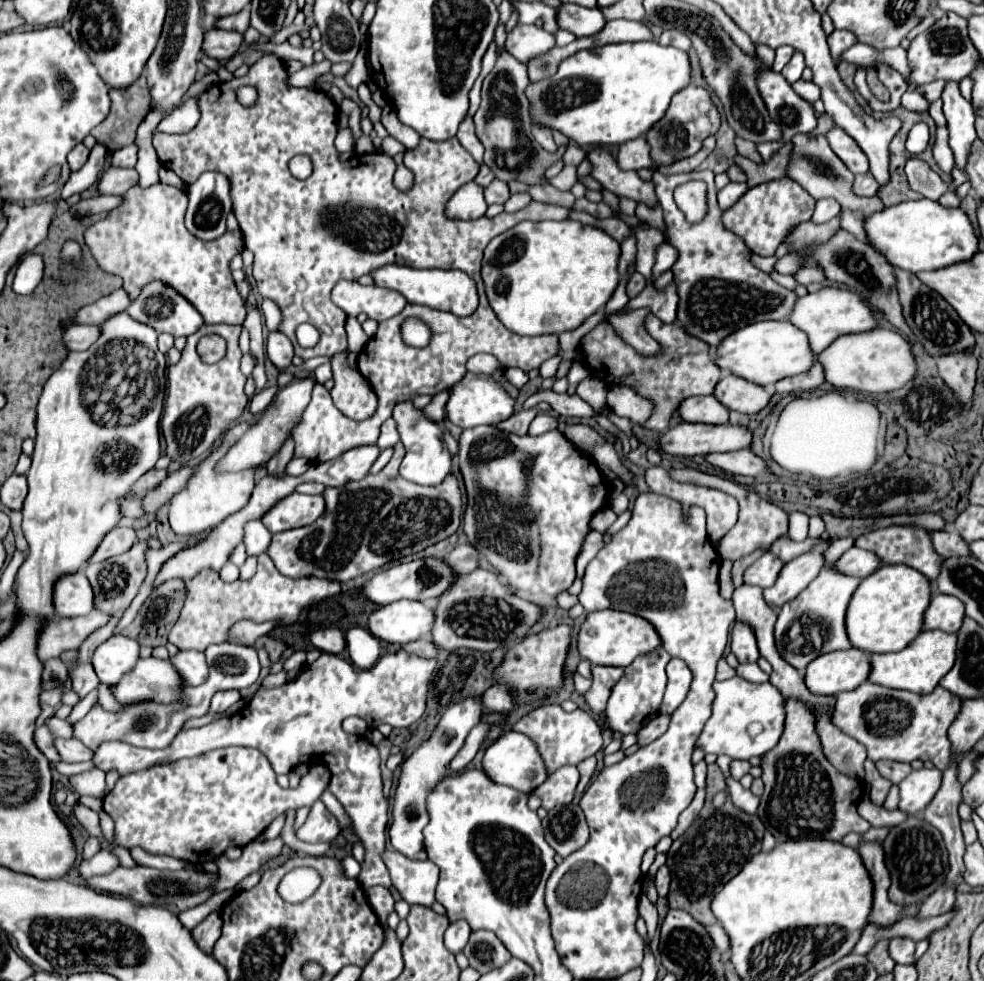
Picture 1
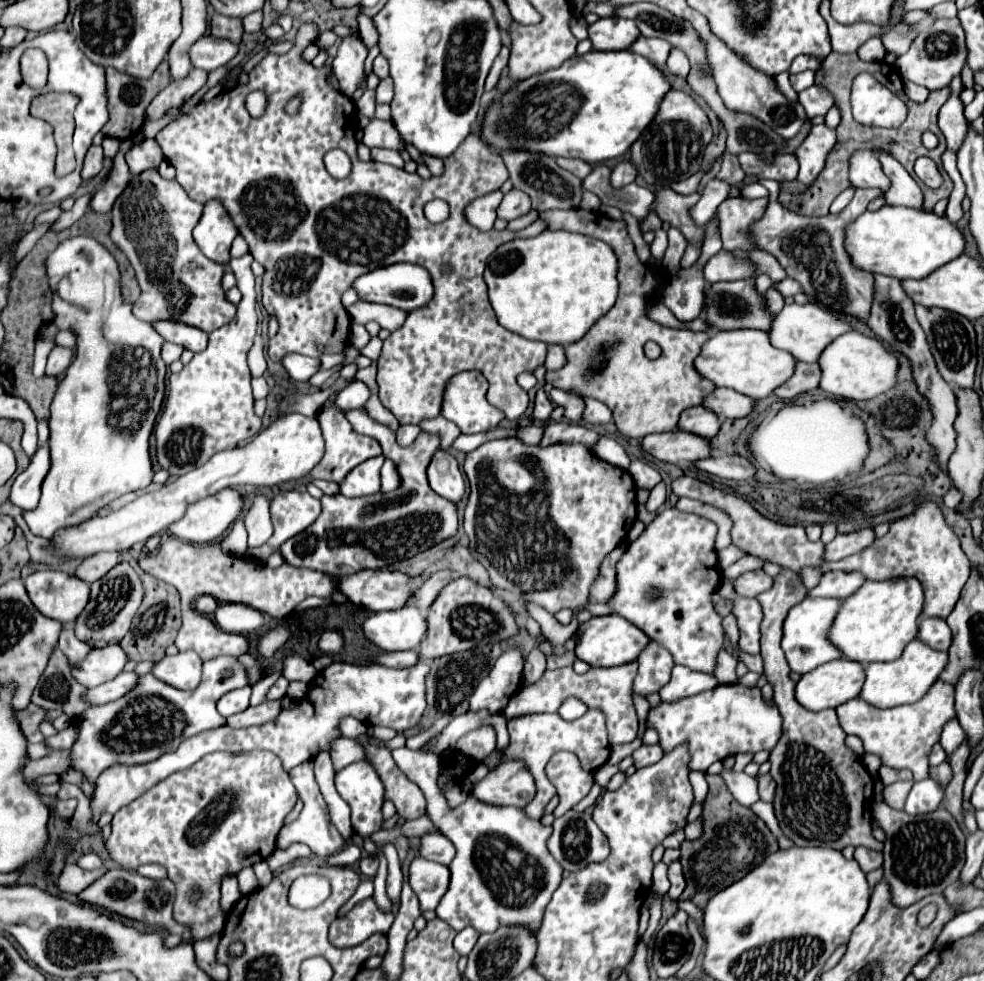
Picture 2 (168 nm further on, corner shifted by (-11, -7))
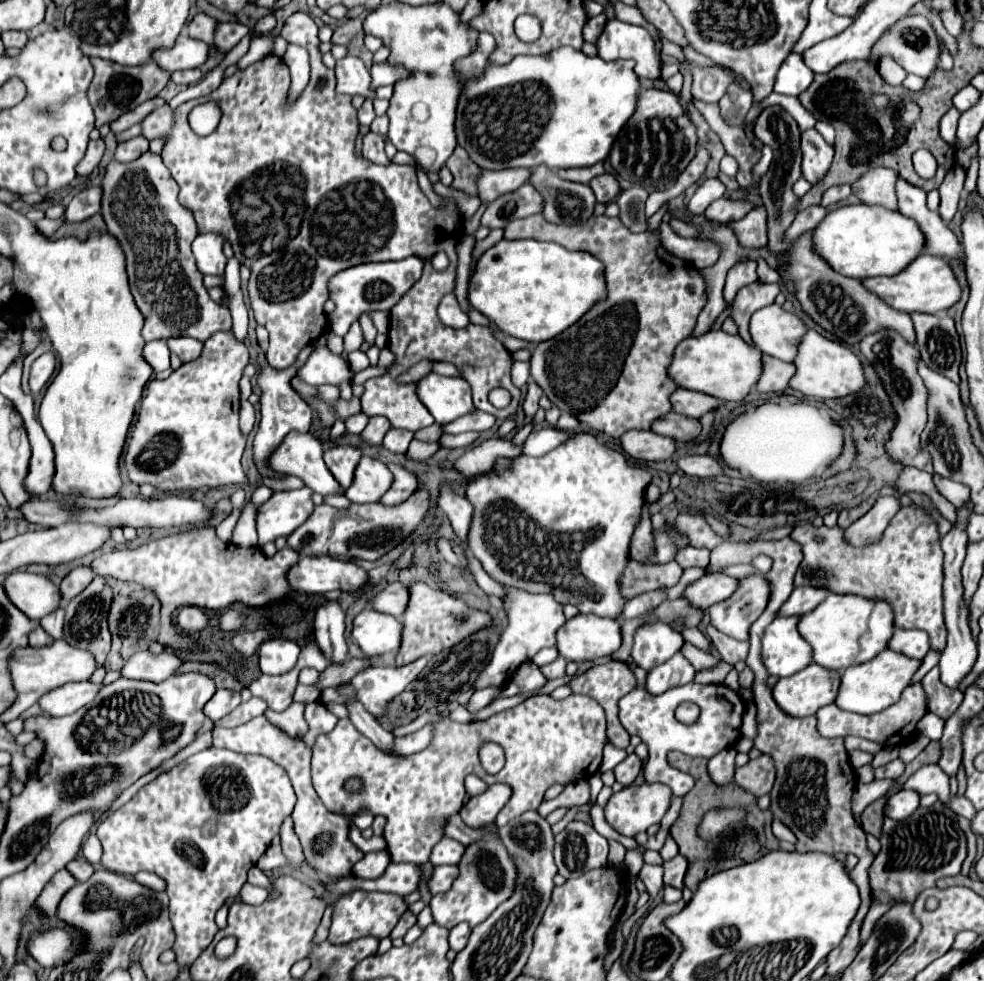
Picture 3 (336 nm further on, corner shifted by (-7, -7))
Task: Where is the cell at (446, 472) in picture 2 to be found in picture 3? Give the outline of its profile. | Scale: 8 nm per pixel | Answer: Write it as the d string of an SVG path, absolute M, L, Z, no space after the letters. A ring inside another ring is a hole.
M450 483L440 493L438 499L440 509L446 513L446 517L452 523L452 529L460 541L468 541L468 531L470 531L470 521L472 521L472 503L466 497L454 495L450 491Z

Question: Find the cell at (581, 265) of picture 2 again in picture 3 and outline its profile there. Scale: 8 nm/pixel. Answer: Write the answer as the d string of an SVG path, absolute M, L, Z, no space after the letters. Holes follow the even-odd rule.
M502 239L492 245L476 263L468 285L468 301L474 309L486 315L500 331L530 343L542 343L556 333L574 325L594 303L604 297L604 265L590 253L568 251L556 243L542 243L536 239Z

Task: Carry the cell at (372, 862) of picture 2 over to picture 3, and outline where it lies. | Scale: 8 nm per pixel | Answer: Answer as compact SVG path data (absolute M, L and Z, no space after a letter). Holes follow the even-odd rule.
M376 851L376 853L366 853L356 865L354 865L354 875L360 879L378 879L386 867L390 865L390 853L388 851Z

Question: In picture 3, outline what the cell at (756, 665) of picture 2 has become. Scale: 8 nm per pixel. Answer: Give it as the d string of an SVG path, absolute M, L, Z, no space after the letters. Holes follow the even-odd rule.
M712 625L706 627L706 637L710 639L712 647L718 651L720 659L730 665L734 665L736 661L744 661L748 655L748 641L736 641L732 637L720 633Z

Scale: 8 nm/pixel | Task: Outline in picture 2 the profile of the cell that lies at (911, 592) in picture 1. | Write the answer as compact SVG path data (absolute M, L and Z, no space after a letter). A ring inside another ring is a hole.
M914 577L866 581L844 601L828 637L832 637L832 643L836 643L846 659L864 665L874 661L894 661L904 653L904 647L918 637L918 617L922 607L924 591L920 581Z

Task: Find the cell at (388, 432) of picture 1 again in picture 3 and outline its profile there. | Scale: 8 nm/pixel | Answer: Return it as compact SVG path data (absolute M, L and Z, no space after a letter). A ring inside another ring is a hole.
M392 429L386 433L384 437L384 447L392 453L406 453L410 441L412 441L414 433L412 431L404 431L404 429Z

